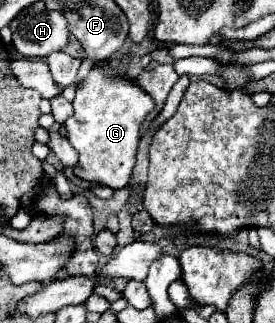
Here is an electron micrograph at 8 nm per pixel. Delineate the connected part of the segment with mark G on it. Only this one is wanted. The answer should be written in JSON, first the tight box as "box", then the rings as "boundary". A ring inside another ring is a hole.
{"box":[65,67,155,189],"boundary":[[[93,67],[77,87],[73,107],[75,113],[65,121],[65,131],[69,143],[79,153],[75,175],[87,181],[101,181],[111,189],[125,187],[135,167],[141,125],[155,107],[151,95],[147,95],[135,79],[111,73],[107,67]]]}

